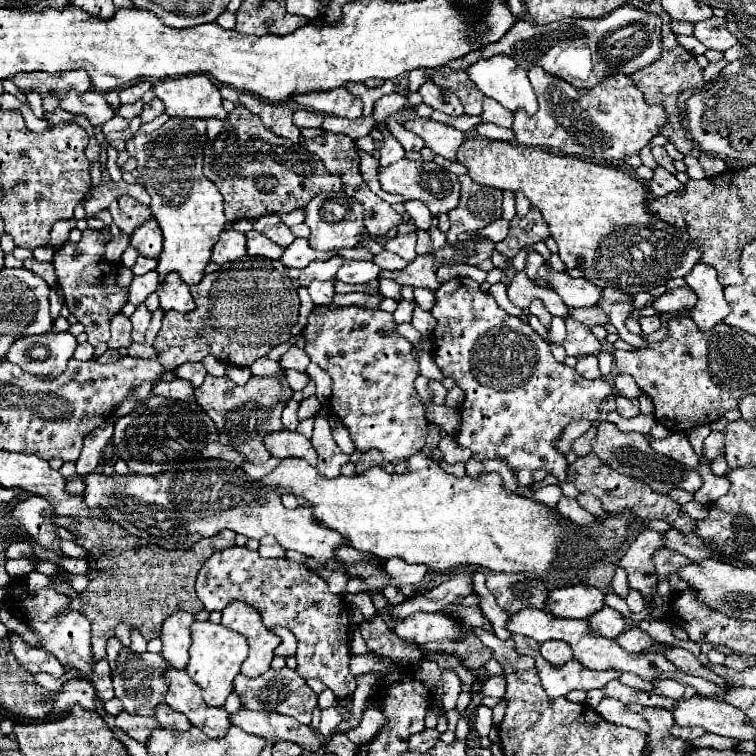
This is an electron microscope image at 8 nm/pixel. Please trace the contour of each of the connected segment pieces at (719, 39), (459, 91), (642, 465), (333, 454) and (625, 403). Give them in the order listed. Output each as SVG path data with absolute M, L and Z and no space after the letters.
M711 17L705 21L699 21L695 25L695 37L709 49L719 49L725 51L731 45L738 43L739 39L727 29L725 19L721 17Z
M439 67L429 77L435 85L449 89L459 97L459 101L465 107L467 115L481 115L481 103L485 95L477 91L475 83L469 79L465 69L451 69L451 67Z
M599 423L597 427L597 435L593 439L593 451L595 455L605 463L609 465L611 469L623 473L623 475L629 475L629 477L635 477L635 479L641 479L645 481L653 491L657 493L669 493L671 489L679 487L679 489L685 489L685 491L697 491L702 485L702 479L699 477L697 471L691 471L691 469L685 469L685 465L661 455L661 453L655 453L647 441L645 435L641 433L625 433L625 431L619 431L617 425L613 423Z
M325 405L317 415L315 415L315 429L311 443L319 455L317 471L325 475L327 479L335 479L339 475L339 469L349 461L349 455L345 455L337 443L331 437L331 427L329 427L329 407Z
M617 397L617 411L621 417L637 417L639 415L639 401L637 399L627 399L627 397Z

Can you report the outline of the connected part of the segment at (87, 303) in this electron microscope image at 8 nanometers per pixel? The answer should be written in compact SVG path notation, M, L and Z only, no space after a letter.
M85 229L79 243L67 241L63 247L55 251L53 265L57 273L57 283L65 304L79 323L85 325L85 333L89 343L97 347L101 341L109 341L109 319L121 311L127 301L127 291L117 287L117 268L105 257L105 245L101 243L97 231Z

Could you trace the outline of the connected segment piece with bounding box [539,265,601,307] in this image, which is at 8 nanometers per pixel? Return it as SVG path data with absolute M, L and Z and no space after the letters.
M549 265L539 269L539 277L563 299L567 307L591 307L597 305L601 297L601 289L591 285L585 277L573 279L567 271L555 271Z

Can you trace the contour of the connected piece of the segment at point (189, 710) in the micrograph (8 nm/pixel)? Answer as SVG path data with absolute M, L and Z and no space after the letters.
M167 667L165 669L165 673L163 673L163 677L165 677L165 681L169 683L169 689L167 689L167 693L165 693L165 703L169 705L169 707L173 707L175 711L179 711L179 713L185 713L187 715L187 719L193 723L193 725L197 725L205 735L209 735L209 737L223 737L225 733L227 733L227 729L229 729L229 715L227 715L227 711L223 709L223 707L209 707L205 701L203 701L203 697L201 697L201 687L185 673L185 671L179 671L179 669L175 669L175 667Z

